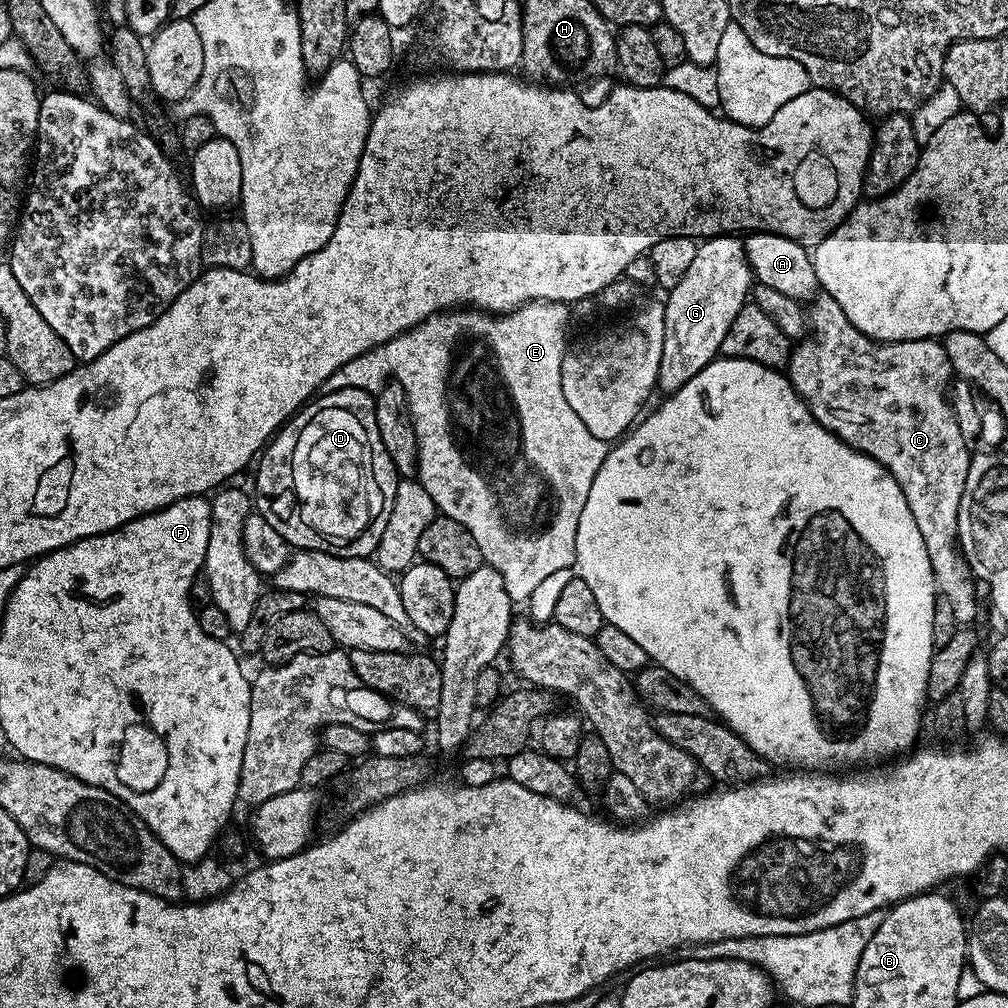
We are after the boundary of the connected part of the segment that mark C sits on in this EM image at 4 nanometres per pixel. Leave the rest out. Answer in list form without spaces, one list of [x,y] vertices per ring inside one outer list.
[[[827,294],[813,296],[807,305],[806,313],[808,315],[809,333],[793,347],[792,356],[788,360],[786,369],[786,375],[792,384],[792,388],[804,399],[810,414],[823,428],[831,430],[839,440],[846,442],[854,450],[874,458],[898,482],[902,494],[906,494],[906,506],[910,506],[910,514],[914,514],[914,522],[918,522],[918,531],[922,533],[922,542],[926,542],[926,554],[930,554],[930,566],[934,570],[939,595],[945,596],[954,606],[954,618],[957,625],[971,625],[968,623],[976,616],[976,590],[972,586],[972,584],[974,585],[974,578],[970,569],[963,555],[958,551],[956,527],[958,526],[958,506],[962,502],[962,490],[966,490],[966,474],[970,470],[972,456],[970,455],[970,445],[962,438],[962,430],[958,430],[956,415],[950,403],[950,385],[953,383],[954,373],[943,343],[936,338],[903,340],[897,344],[882,344],[874,341],[866,334],[859,332],[850,322],[850,318],[846,318],[846,314],[842,314],[842,306],[838,306],[838,302],[834,302],[834,298]]]

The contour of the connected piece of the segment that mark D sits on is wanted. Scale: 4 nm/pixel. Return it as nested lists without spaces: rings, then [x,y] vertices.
[[[344,389],[317,395],[272,437],[255,468],[255,511],[266,518],[293,549],[309,548],[342,558],[368,558],[375,553],[382,530],[386,530],[386,522],[390,522],[398,473],[390,454],[386,454],[386,446],[382,446],[382,434],[378,434],[373,393]]]

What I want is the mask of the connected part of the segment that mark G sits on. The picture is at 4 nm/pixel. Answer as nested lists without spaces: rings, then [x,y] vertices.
[[[739,235],[710,236],[697,247],[694,262],[690,262],[690,270],[682,274],[682,282],[678,282],[678,286],[670,289],[667,293],[668,300],[663,301],[666,330],[662,342],[662,362],[658,362],[656,379],[656,388],[659,391],[671,394],[682,390],[682,386],[686,386],[686,382],[690,382],[690,378],[694,378],[698,370],[702,370],[720,356],[722,338],[726,338],[726,330],[734,326],[734,318],[738,318],[744,305],[749,303],[753,287],[752,267],[748,265],[744,253],[744,241]]]

